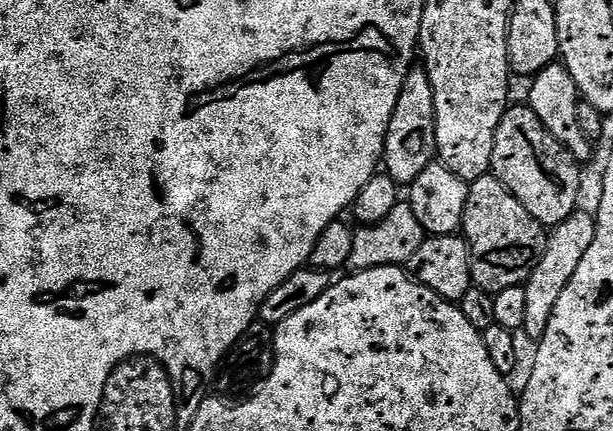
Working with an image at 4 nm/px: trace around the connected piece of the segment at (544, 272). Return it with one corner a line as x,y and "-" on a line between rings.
578,210
563,222
552,225
549,232
549,245
541,259
541,265
536,268
525,281
523,287
527,294
527,318
525,319
524,335
529,335
533,342
539,342
547,330
547,322
551,322
555,302
559,302
559,294
571,282
575,270
579,270
579,262
583,262
583,254
595,242
597,222
592,211

